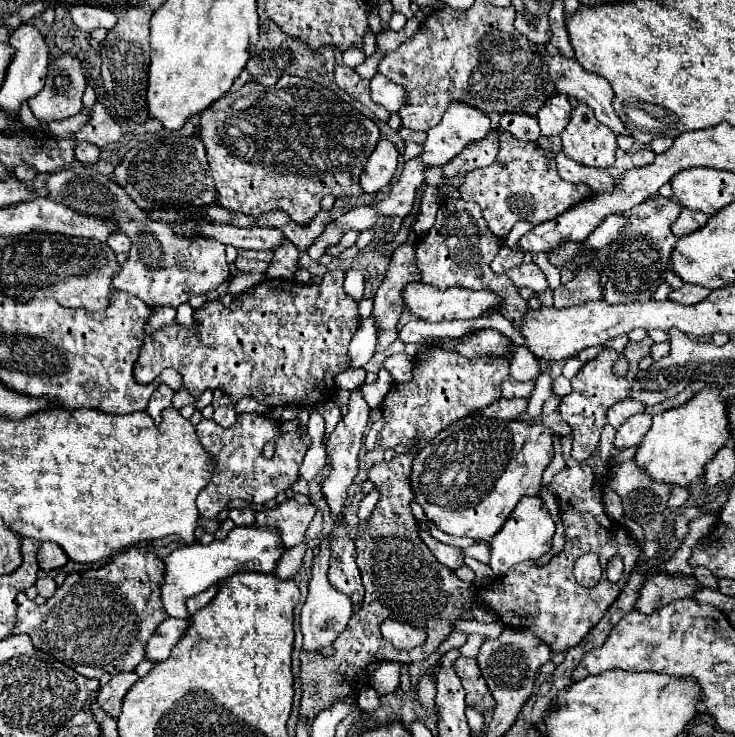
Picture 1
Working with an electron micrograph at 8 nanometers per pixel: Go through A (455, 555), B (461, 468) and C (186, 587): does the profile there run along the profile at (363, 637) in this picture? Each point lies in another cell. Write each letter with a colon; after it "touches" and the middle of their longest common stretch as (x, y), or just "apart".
A: touches (433, 554)
B: touches (410, 474)
C: apart

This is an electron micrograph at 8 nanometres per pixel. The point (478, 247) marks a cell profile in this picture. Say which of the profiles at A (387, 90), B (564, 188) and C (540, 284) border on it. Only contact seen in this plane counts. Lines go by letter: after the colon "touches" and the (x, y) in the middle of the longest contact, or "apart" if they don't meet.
A: apart
B: touches (483, 217)
C: touches (511, 281)

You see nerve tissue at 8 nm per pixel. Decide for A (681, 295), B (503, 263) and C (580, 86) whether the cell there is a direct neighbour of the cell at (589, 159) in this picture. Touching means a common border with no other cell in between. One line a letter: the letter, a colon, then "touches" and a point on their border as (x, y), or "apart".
A: apart
B: apart
C: touches (596, 118)

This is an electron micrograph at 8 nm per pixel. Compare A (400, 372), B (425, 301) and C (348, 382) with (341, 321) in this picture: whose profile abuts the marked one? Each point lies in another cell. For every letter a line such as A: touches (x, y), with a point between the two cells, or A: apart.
A: apart
B: apart
C: touches (337, 375)

